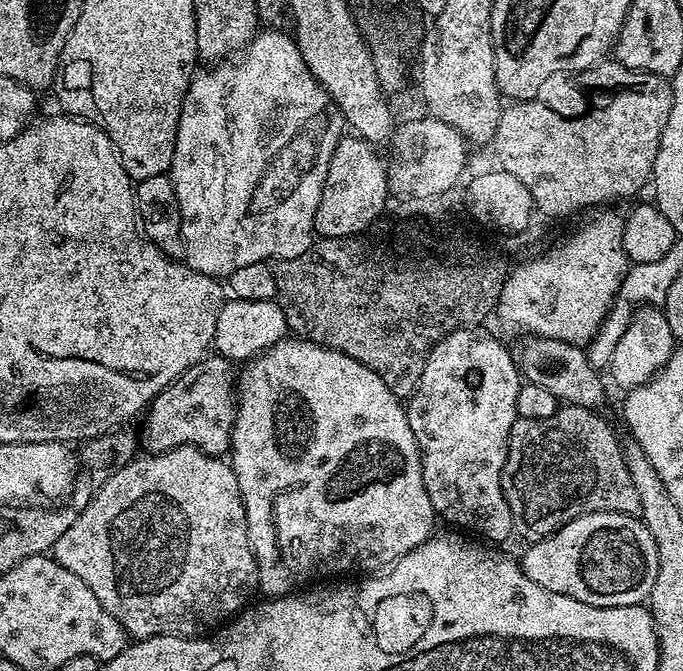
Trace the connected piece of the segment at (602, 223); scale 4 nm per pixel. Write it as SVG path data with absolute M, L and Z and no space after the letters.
M612 210L601 211L604 212L601 216L582 225L573 236L566 237L552 249L544 250L536 264L525 259L508 272L500 291L500 301L494 309L506 327L517 328L520 334L561 340L567 344L588 346L591 343L600 324L607 318L620 283L630 267L629 258L624 253L624 220L608 211Z

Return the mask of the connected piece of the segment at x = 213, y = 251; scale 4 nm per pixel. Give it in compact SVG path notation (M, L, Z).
M284 30L257 31L256 37L248 43L239 58L231 62L220 62L215 66L205 67L208 68L205 72L197 71L193 75L190 86L186 90L186 98L182 102L174 146L174 162L170 175L174 194L178 194L178 210L184 243L183 259L189 268L198 270L207 276L227 278L230 274L234 274L234 270L242 266L250 266L250 262L279 262L298 258L298 254L306 254L306 250L314 242L316 211L318 202L322 198L322 186L326 182L326 170L330 166L330 158L334 158L334 150L342 135L340 127L344 128L346 123L335 101L307 68L295 39L289 33L287 36L286 33L287 31Z

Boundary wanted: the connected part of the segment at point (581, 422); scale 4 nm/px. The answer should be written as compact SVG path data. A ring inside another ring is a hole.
M564 404L557 407L556 413L550 418L541 420L521 420L516 419L514 426L508 435L508 453L506 462L500 473L502 474L502 494L506 498L506 506L510 506L510 518L512 519L513 533L518 537L521 536L524 542L535 542L543 540L546 536L553 536L566 522L578 518L582 514L591 512L617 512L627 516L635 516L639 513L640 503L638 502L638 490L634 490L634 482L630 479L630 470L626 470L626 458L622 447L621 437L616 437L616 432L612 429L612 424L606 417L595 408L583 408L577 404Z

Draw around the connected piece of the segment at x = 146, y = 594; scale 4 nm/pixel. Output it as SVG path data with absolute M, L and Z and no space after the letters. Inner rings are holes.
M189 444L181 448L171 448L169 452L142 456L133 458L125 468L118 468L103 477L102 483L93 491L92 501L86 506L86 510L82 510L78 519L70 526L70 530L66 530L62 538L58 538L51 555L62 566L66 566L70 574L78 574L78 578L82 578L82 582L86 582L86 586L94 590L94 598L102 602L102 610L113 616L129 637L145 640L151 636L198 636L211 633L221 627L226 618L243 612L249 601L253 599L251 596L257 595L258 592L258 570L246 530L246 510L242 494L238 490L238 478L227 459L207 456L205 452Z

